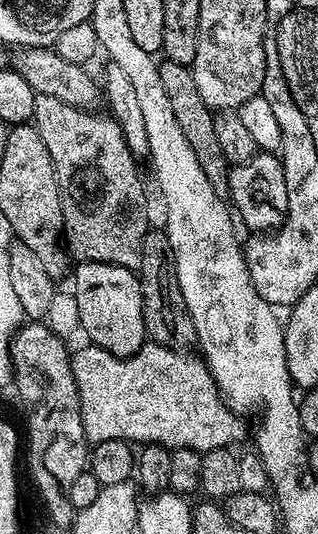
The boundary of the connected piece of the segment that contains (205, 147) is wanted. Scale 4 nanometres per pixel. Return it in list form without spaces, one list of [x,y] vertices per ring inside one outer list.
[[[162,59],[159,78],[163,78],[163,90],[167,90],[167,98],[171,98],[171,110],[179,121],[179,127],[183,129],[183,135],[187,142],[191,142],[191,150],[195,150],[195,158],[199,158],[199,166],[203,166],[203,174],[207,174],[207,182],[215,186],[215,194],[222,198],[229,195],[229,160],[219,147],[219,134],[215,134],[214,109],[203,102],[199,94],[199,86],[195,86],[192,67],[188,64],[180,64],[174,60]]]

